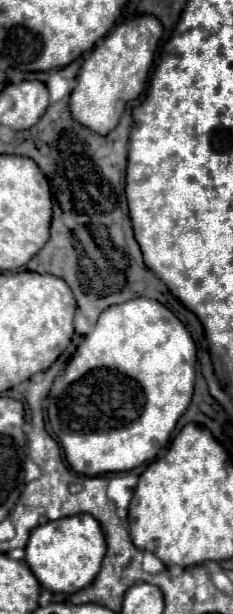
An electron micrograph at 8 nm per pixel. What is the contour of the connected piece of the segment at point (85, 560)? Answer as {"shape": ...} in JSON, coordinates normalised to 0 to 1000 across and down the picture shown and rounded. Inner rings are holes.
{"shape":[[[395,839],[275,842],[137,862],[112,888],[112,917],[172,953],[223,966],[326,966],[386,953],[429,930],[455,901],[455,878]]]}

